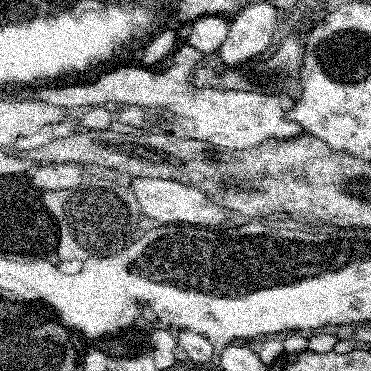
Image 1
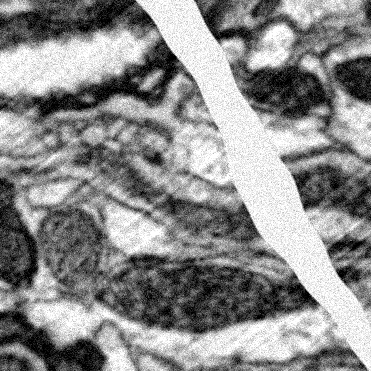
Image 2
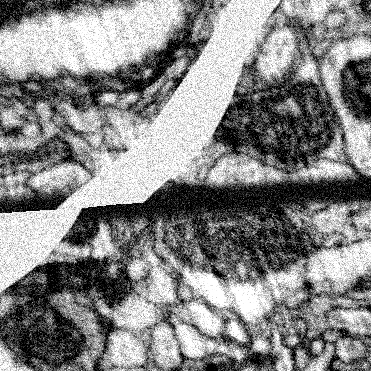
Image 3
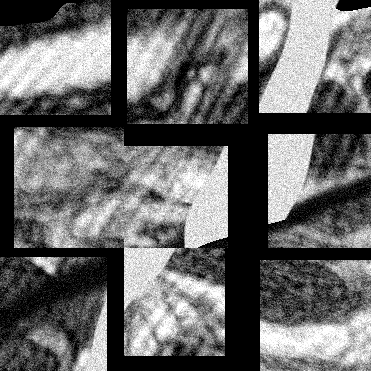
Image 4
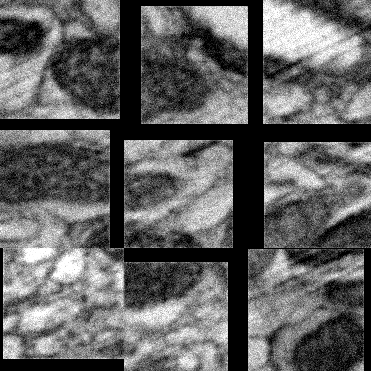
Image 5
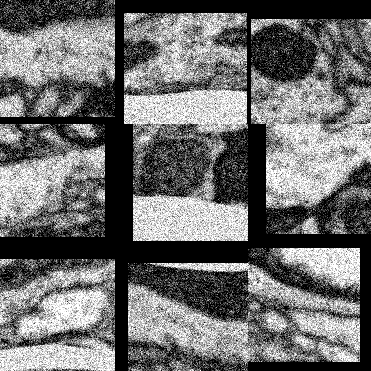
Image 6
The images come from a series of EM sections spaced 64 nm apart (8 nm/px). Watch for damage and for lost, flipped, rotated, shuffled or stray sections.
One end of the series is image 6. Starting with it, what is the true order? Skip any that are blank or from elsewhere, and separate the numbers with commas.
6, 1, 2, 4, 3, 5

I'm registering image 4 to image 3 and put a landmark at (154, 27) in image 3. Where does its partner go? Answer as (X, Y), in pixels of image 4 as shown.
(164, 49)

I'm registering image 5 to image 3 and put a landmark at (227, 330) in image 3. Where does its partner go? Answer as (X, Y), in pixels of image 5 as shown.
(153, 347)

